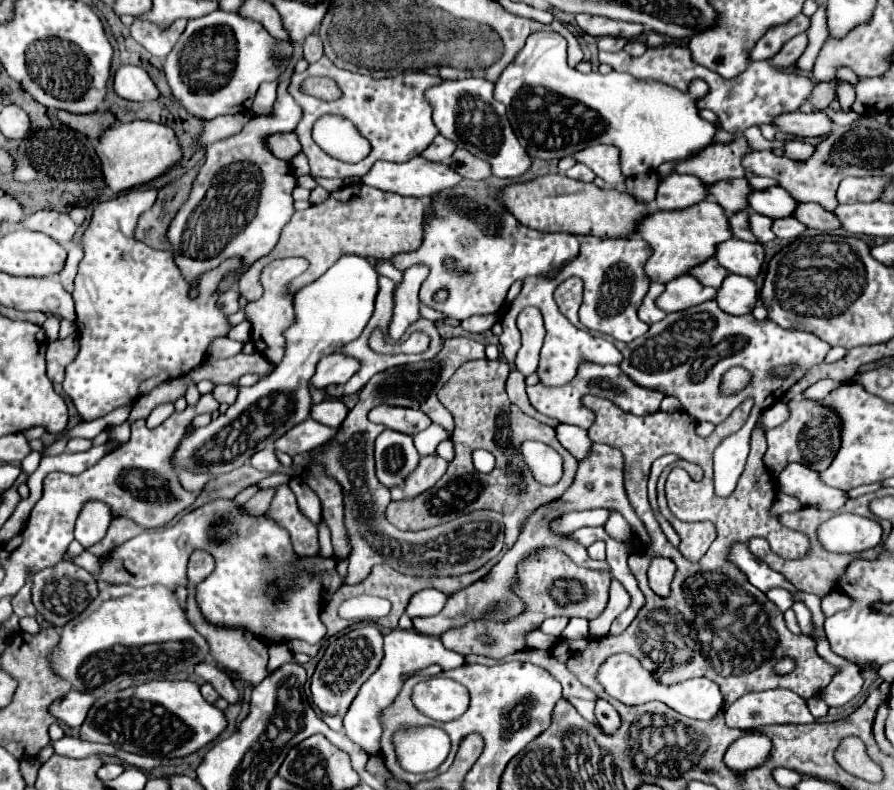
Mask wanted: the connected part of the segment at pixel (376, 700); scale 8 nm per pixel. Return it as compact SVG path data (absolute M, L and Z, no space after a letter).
M393 630L391 634L385 636L385 658L379 666L379 670L369 678L369 684L363 686L349 706L349 712L345 714L345 734L361 746L367 754L377 754L379 752L379 740L381 740L381 724L379 724L379 712L393 702L393 698L399 694L403 680L401 674L411 674L417 672L429 664L438 664L443 670L448 671L461 666L465 658L453 650L447 650L439 638L431 638L425 634L419 634L415 630Z

